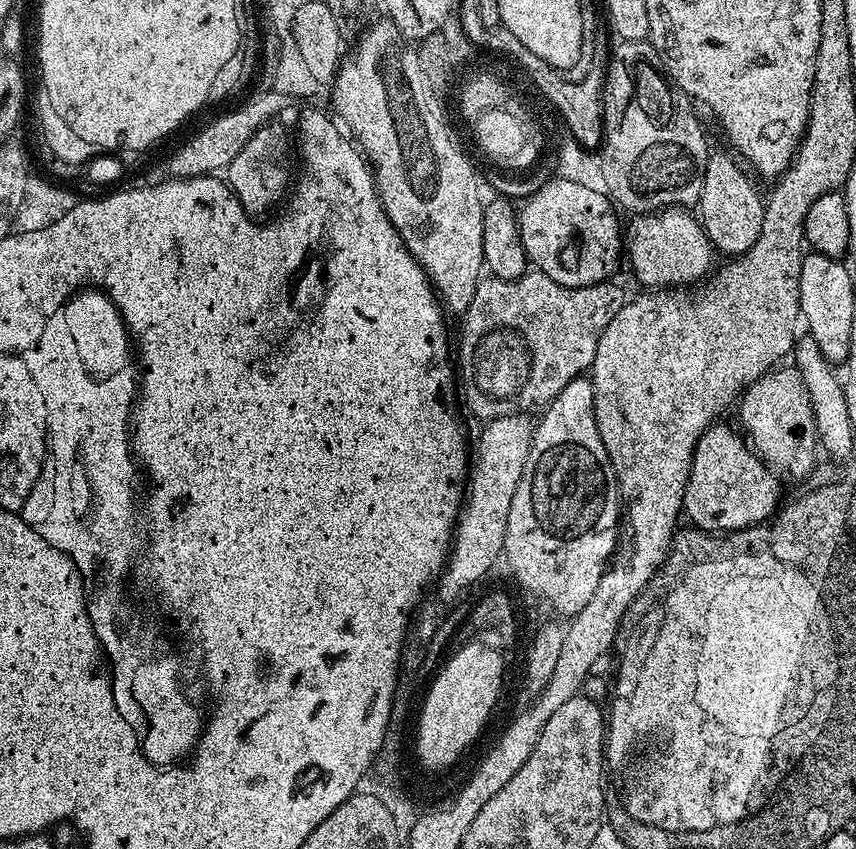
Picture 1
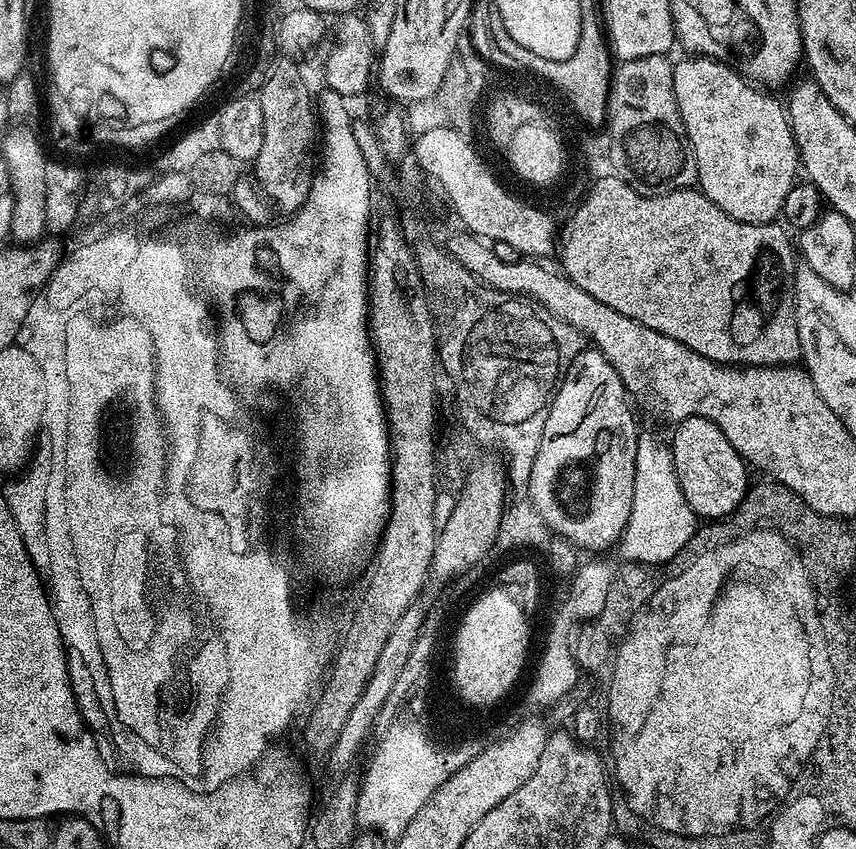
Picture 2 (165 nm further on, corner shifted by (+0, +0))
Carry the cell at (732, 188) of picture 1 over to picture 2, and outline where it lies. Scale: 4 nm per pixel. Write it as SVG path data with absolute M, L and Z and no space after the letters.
M699 54L689 57L689 60L675 61L672 77L674 98L694 150L699 191L738 222L773 223L781 215L786 194L790 194L792 185L798 180L796 140L792 136L785 105L781 101L779 104L771 91L741 76L731 63Z

